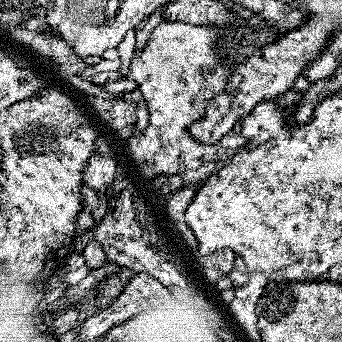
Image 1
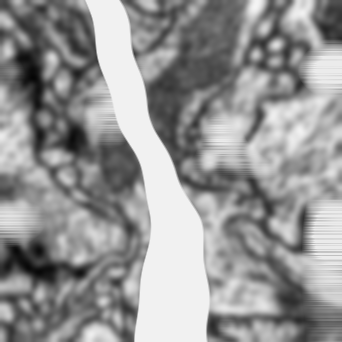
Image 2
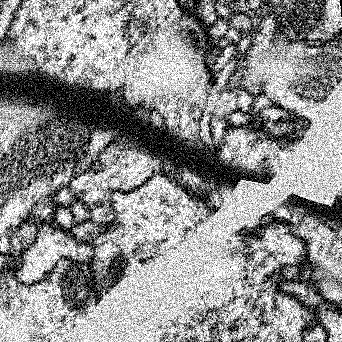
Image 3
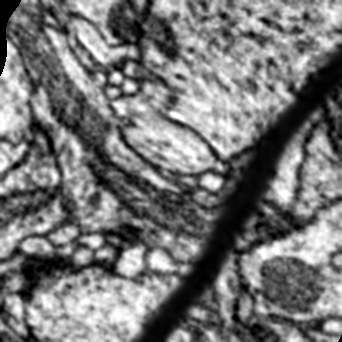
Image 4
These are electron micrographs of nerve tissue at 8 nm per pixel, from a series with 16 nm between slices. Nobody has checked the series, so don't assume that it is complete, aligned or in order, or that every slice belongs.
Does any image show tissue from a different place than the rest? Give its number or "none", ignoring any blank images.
none

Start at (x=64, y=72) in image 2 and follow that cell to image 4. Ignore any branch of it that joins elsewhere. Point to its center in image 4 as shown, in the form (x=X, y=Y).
(x=64, y=234)

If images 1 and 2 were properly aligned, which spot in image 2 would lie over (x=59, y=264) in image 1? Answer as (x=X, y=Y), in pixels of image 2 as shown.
(x=34, y=72)

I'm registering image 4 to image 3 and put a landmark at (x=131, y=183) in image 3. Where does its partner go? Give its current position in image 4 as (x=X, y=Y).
(x=195, y=139)

